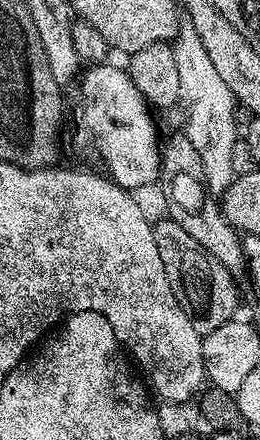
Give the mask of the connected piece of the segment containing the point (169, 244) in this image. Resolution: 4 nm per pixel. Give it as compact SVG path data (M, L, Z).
M164 221L153 222L153 235L155 248L159 248L159 260L163 260L163 268L171 284L171 292L198 334L207 335L238 313L238 283L228 274L228 269L223 268L223 264L219 264L219 260L212 258L202 246L195 244L195 240L191 240L191 236L187 236L179 224Z

